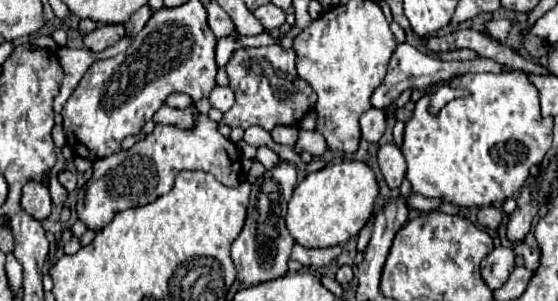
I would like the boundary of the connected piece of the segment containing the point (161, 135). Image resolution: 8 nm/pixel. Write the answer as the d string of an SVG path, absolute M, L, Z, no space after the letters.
M201 115L201 121L195 125L195 129L183 131L183 129L175 129L169 125L157 125L153 129L151 135L147 135L145 139L137 141L129 151L119 151L115 155L109 155L105 159L99 159L93 163L93 177L87 183L87 191L85 195L79 199L77 203L77 217L89 227L89 229L103 229L107 223L111 223L113 215L131 207L139 207L139 205L147 205L151 201L155 201L157 197L165 195L171 191L173 187L173 179L179 171L183 169L201 169L201 171L209 171L215 175L215 179L227 187L237 187L239 185L239 173L241 173L241 155L239 149L233 141L225 139L219 133L219 123L211 121L209 115Z

